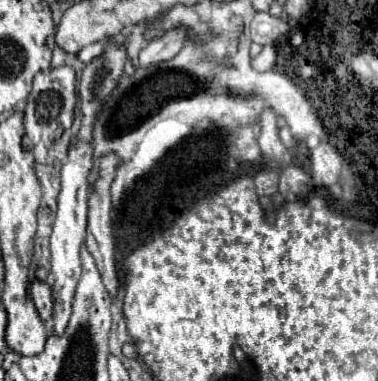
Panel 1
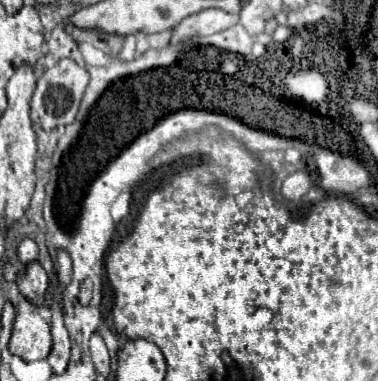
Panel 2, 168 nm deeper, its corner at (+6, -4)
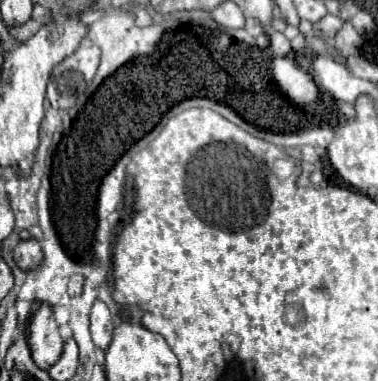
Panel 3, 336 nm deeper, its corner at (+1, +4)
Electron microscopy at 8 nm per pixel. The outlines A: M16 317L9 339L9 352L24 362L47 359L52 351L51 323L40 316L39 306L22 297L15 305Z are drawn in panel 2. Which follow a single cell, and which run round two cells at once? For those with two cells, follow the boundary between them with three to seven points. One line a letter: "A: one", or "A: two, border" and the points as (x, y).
A: one

